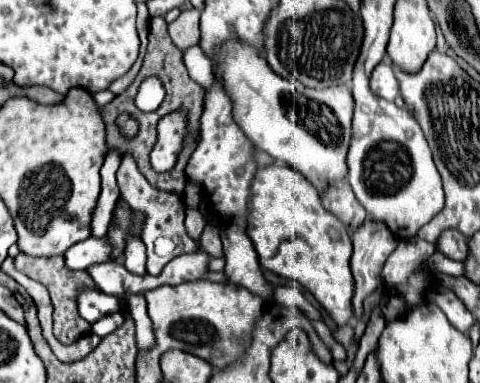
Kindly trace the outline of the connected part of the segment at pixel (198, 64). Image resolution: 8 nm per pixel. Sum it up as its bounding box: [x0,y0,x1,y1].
[184,45,214,91]

